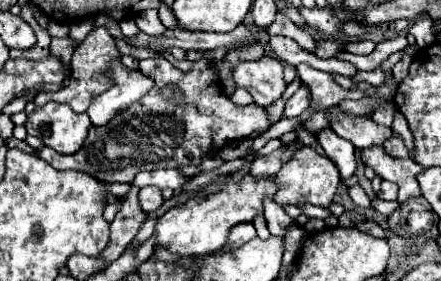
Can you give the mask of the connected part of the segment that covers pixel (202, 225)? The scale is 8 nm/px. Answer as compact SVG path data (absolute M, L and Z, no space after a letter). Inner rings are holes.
M250 174L242 180L242 184L234 184L232 176L228 176L228 186L222 192L210 196L194 196L184 204L168 210L162 218L158 218L154 228L156 244L154 248L164 248L178 256L206 256L216 252L228 236L228 230L240 222L252 222L256 214L262 212L262 198L274 196L276 182L274 176L268 180L254 180Z

